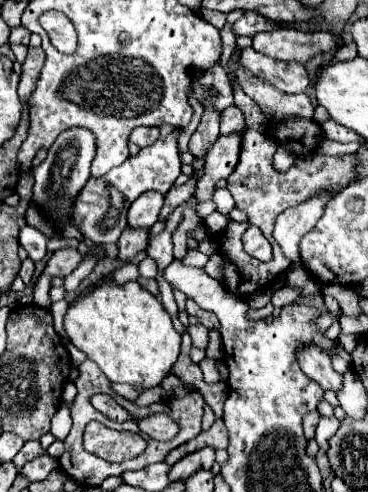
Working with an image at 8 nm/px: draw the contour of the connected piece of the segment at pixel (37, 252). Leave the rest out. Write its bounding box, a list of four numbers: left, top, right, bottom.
[19,226,47,262]

